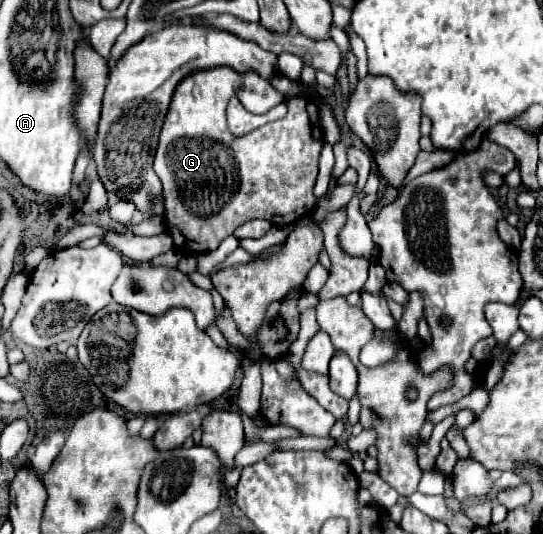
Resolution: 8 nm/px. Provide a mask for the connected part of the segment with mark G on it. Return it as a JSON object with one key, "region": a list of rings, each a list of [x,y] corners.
{"region":[[[209,68],[205,72],[191,72],[177,84],[169,104],[169,116],[165,116],[165,124],[159,136],[153,168],[163,182],[165,224],[173,236],[173,244],[179,250],[189,250],[193,254],[215,250],[225,236],[233,234],[249,220],[267,218],[275,222],[295,222],[293,216],[297,212],[307,214],[309,206],[313,208],[313,186],[319,172],[317,158],[323,144],[323,134],[317,124],[313,102],[307,98],[291,98],[285,118],[237,138],[227,130],[225,122],[225,106],[231,94],[235,94],[247,110],[257,112],[267,112],[271,106],[281,102],[281,94],[277,94],[265,78],[257,76],[257,72],[241,74],[233,68]]]}

